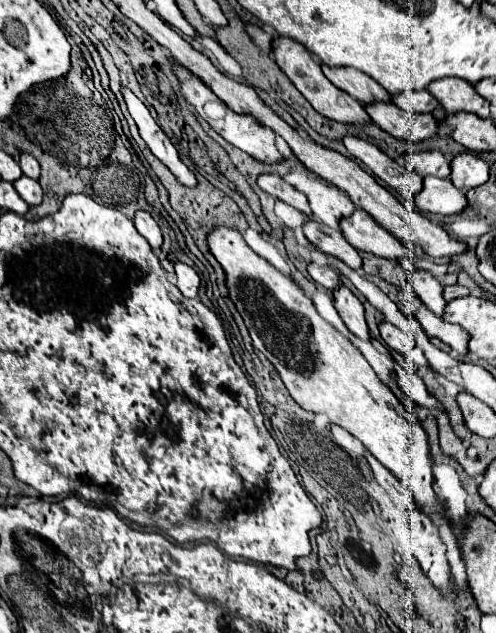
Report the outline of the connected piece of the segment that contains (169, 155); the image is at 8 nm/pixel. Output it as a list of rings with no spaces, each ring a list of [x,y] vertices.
[[[122,87],[122,95],[124,95],[128,111],[134,117],[134,121],[136,121],[136,125],[140,129],[140,135],[146,141],[146,145],[150,147],[150,151],[180,179],[180,183],[184,183],[186,187],[194,187],[196,185],[194,173],[180,161],[178,149],[172,145],[172,141],[160,129],[160,125],[152,119],[148,107],[128,87]]]

